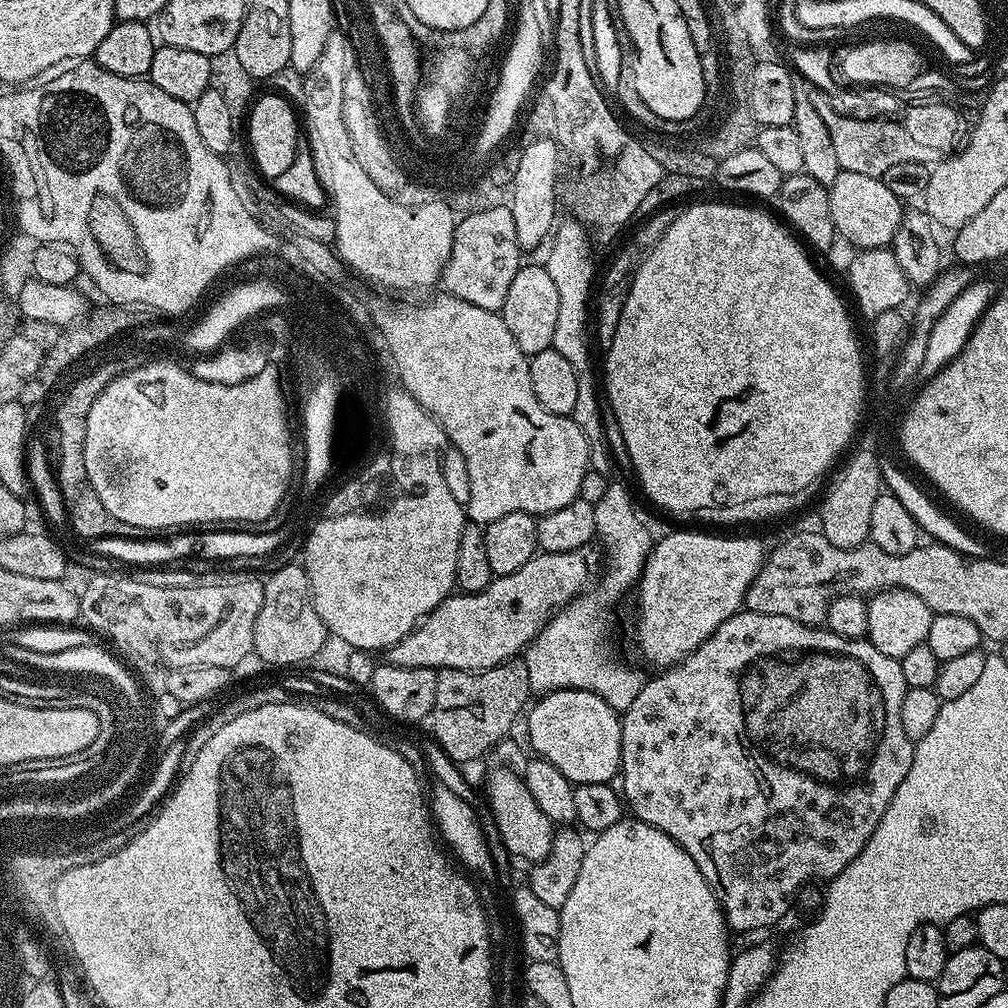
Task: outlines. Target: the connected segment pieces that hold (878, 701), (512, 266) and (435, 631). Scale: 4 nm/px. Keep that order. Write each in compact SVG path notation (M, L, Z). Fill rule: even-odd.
M747 610L735 612L730 618L726 618L726 622L722 622L722 626L718 626L718 630L714 630L714 634L710 634L710 638L706 638L706 642L702 642L702 646L694 649L685 660L680 660L672 667L663 669L659 674L656 674L653 680L652 677L645 679L642 690L638 690L638 698L634 698L634 702L630 702L628 709L622 713L620 722L622 754L620 755L619 775L622 780L624 776L622 796L626 801L627 811L635 819L646 822L650 826L662 830L662 834L674 838L674 842L678 842L678 846L682 846L682 850L686 850L686 854L690 854L690 858L694 858L698 870L702 870L702 878L706 878L706 882L712 887L712 893L716 896L716 901L720 903L720 908L724 912L725 923L733 933L756 932L759 928L768 928L771 924L778 923L787 914L788 907L792 904L792 895L799 888L805 887L804 889L807 889L809 887L807 884L811 880L827 882L834 879L838 874L842 874L842 870L846 870L846 866L850 866L850 862L854 862L854 858L858 858L862 846L866 846L866 842L870 842L870 834L874 834L878 822L882 822L882 814L886 814L886 806L890 806L898 786L902 786L902 778L906 778L906 774L910 774L914 742L908 737L906 730L902 730L902 702L905 691L906 685L902 678L900 661L882 654L882 650L869 644L867 639L842 638L838 634L829 632L827 627L794 622L794 618L786 618L778 614L758 614Z
M503 206L486 209L482 214L470 213L457 223L454 242L450 246L450 258L444 267L442 277L443 291L454 298L462 298L462 302L470 302L470 306L482 306L482 310L500 312L506 302L506 290L510 290L510 282L514 282L514 274L522 266L522 249L518 242L518 234L514 231L514 214Z
M587 544L578 550L570 550L569 552L563 552L562 554L537 551L536 555L530 558L530 562L526 562L526 566L514 570L514 574L493 576L490 586L486 586L486 590L482 590L481 592L460 592L459 594L453 594L446 597L433 612L428 613L428 615L416 625L414 630L410 630L410 634L406 634L406 638L394 642L394 646L387 649L387 663L393 664L394 666L406 666L407 668L434 668L437 670L441 668L453 668L454 670L466 670L468 673L481 672L487 668L498 666L502 662L519 657L521 653L527 649L528 645L532 643L532 639L534 639L534 637L548 625L549 620L551 620L561 608L565 608L566 605L568 605L570 601L575 600L577 596L587 593L589 589L591 589L588 588L591 584L593 587L594 581L601 575L601 572L602 552L599 547L593 546L592 544Z

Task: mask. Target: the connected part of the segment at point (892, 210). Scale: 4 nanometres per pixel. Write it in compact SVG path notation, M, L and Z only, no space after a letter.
M842 170L828 188L828 197L830 218L834 218L837 236L848 239L857 250L891 245L900 225L902 200L881 177Z

